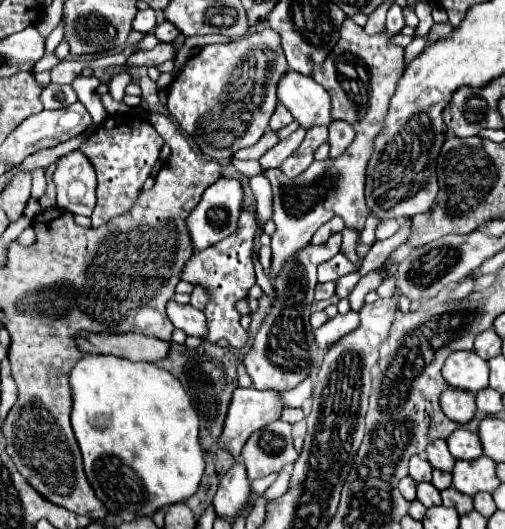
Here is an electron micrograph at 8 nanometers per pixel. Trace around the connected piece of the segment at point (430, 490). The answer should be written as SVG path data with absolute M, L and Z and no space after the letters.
M427 482L417 484L417 500L423 502L427 508L441 506L441 494L439 494L439 490L433 484L427 484Z

